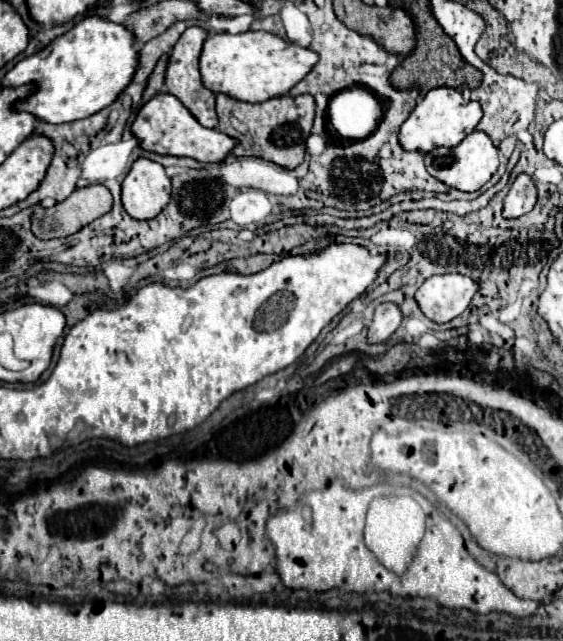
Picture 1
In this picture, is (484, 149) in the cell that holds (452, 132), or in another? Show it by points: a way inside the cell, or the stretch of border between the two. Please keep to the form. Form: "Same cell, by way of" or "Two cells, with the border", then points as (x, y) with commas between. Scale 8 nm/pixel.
Two cells, with the border (424, 154), (439, 147), (456, 147), (469, 133), (476, 130)

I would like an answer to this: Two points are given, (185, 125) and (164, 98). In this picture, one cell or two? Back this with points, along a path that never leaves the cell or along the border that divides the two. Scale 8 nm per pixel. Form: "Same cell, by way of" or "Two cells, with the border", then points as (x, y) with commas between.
Same cell, by way of (174, 111)

